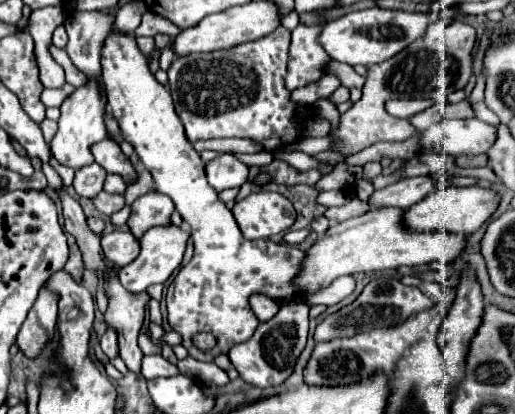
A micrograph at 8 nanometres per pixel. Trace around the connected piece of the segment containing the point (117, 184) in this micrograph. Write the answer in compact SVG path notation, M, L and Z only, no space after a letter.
M108 174L104 190L106 190L106 192L114 192L114 194L120 194L122 190L126 190L126 184L124 184L124 180L120 178L120 174Z

